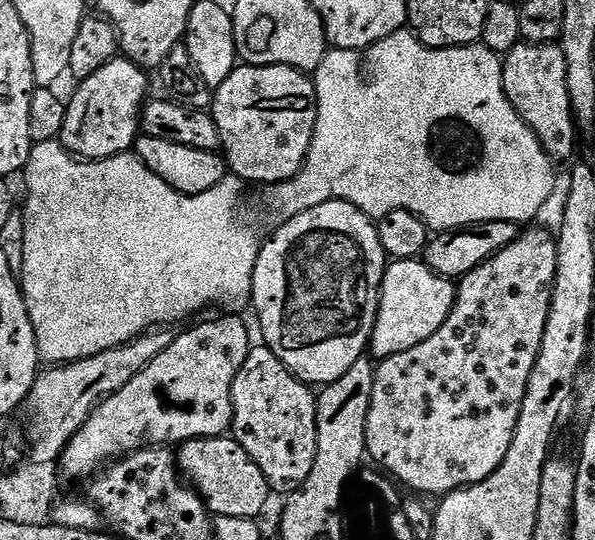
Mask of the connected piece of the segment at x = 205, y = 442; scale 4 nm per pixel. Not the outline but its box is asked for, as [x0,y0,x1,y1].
[175,436,271,520]

